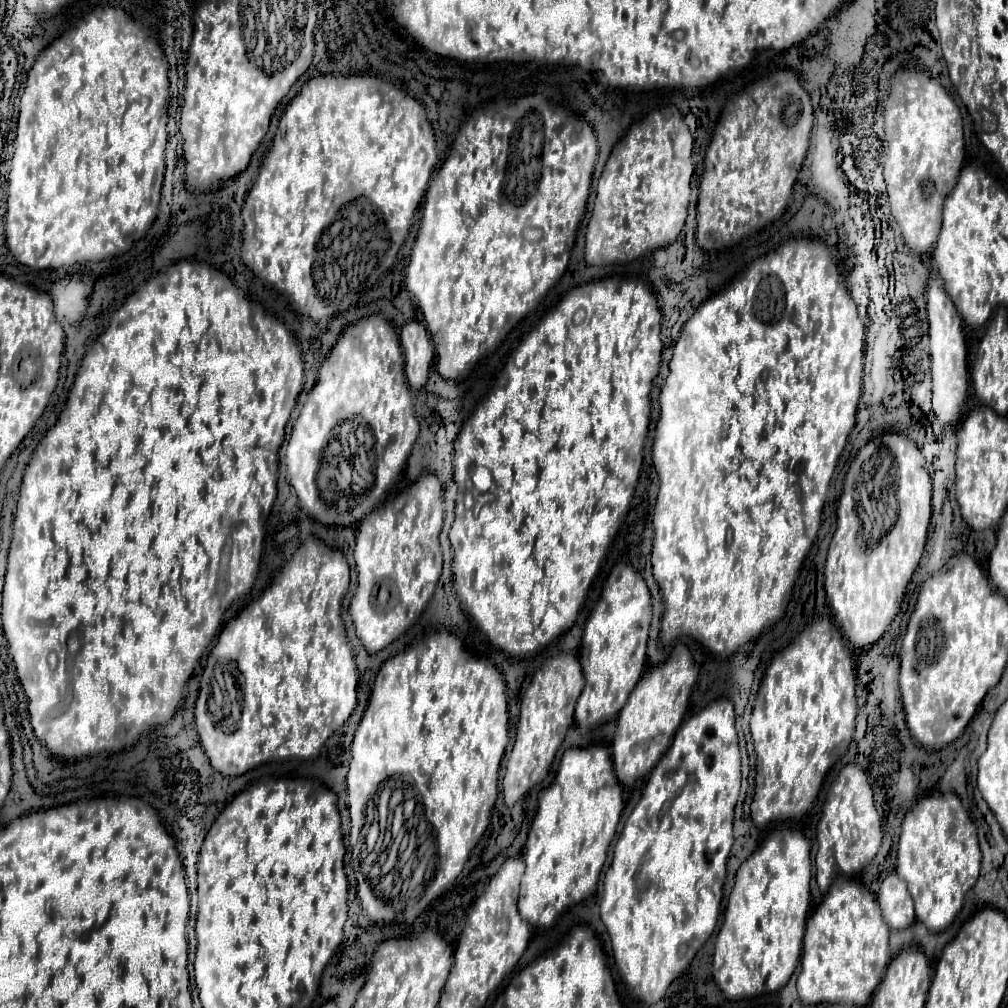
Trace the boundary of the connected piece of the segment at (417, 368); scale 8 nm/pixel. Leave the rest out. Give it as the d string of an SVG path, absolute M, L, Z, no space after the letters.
M412 321L402 327L400 333L400 343L404 349L404 359L406 359L406 377L410 387L418 393L424 391L432 359L434 359L434 345L430 341L430 335L420 321Z

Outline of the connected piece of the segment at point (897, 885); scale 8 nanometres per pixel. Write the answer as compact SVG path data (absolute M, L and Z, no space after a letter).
M890 873L878 891L878 905L882 909L884 921L890 925L890 929L906 929L910 927L914 917L914 903L908 893L906 881L902 881L896 873Z

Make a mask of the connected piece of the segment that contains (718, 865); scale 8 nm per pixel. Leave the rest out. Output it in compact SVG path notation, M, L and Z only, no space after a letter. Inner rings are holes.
M718 699L682 723L672 747L650 773L642 797L614 847L612 865L604 877L600 919L610 935L622 981L630 995L644 1005L656 1005L664 999L672 981L692 963L718 923L726 861L734 843L732 819L742 779L734 721L734 705L728 699ZM644 883L648 883L648 889L640 891Z

